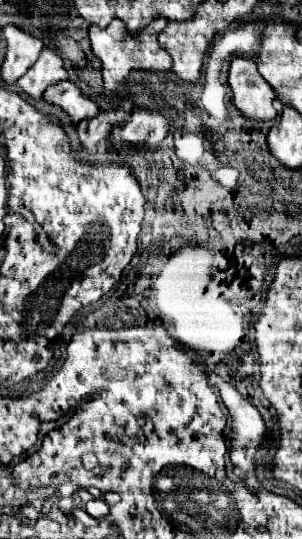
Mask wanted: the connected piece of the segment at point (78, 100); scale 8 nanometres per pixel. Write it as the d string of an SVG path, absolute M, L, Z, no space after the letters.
M72 81L54 83L52 87L46 89L44 99L52 105L62 107L76 123L82 119L90 119L100 111L98 103L94 103L88 95L84 95L80 87L76 87Z

